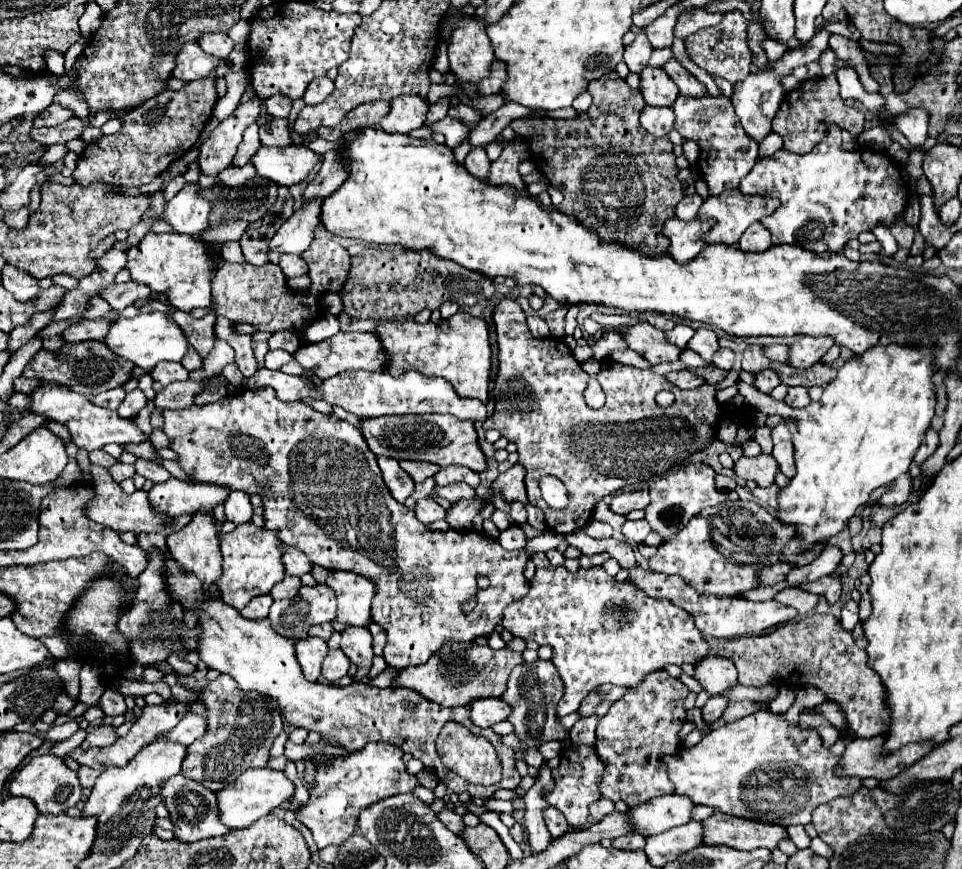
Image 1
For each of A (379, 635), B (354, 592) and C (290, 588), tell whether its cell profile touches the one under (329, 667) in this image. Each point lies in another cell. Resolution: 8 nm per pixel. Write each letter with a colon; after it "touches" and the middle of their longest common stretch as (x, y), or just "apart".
A: apart
B: apart
C: apart

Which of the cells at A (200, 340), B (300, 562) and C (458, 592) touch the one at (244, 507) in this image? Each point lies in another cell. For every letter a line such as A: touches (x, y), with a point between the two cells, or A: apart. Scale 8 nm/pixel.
A: apart
B: apart
C: touches (243, 491)

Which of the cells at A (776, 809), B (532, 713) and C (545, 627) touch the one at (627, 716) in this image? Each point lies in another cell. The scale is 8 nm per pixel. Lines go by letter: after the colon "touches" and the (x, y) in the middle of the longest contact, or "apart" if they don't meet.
A: touches (667, 767)
B: apart
C: touches (645, 678)

